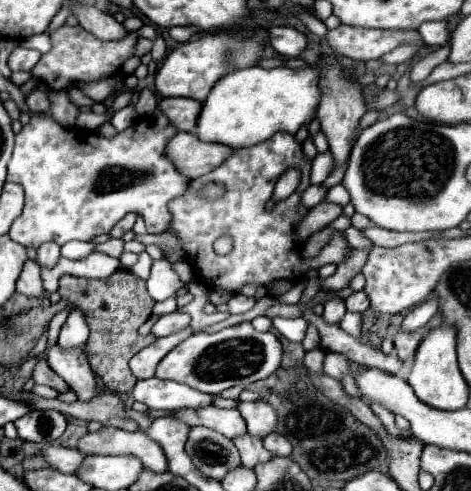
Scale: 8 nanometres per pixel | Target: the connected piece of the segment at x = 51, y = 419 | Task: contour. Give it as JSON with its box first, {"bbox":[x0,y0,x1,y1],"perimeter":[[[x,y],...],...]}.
{"bbox":[14,410,66,444],"perimeter":[[[56,410],[28,412],[26,416],[18,418],[14,424],[16,424],[22,440],[42,442],[42,444],[52,444],[66,430],[66,418],[64,418],[64,414],[60,414]]]}

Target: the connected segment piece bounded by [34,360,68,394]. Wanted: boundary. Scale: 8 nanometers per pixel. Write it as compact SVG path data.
M40 360L40 362L34 366L34 380L36 380L38 384L46 384L46 386L58 388L58 392L60 392L60 394L68 390L66 382L64 382L62 378L58 378L58 376L50 370L50 366L48 366L44 360Z

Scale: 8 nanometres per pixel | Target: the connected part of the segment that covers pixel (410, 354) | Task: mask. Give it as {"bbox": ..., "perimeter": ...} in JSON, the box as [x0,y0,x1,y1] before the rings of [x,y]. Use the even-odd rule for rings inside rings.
{"bbox":[394,332,422,362],"perimeter":[[[398,332],[396,338],[394,338],[394,350],[396,350],[396,354],[398,354],[404,362],[410,362],[410,360],[414,358],[414,352],[416,352],[420,340],[422,340],[420,334]]]}

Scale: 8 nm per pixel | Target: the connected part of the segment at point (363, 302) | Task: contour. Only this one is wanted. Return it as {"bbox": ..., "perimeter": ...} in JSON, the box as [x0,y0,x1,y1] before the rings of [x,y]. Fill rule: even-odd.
{"bbox":[348,292,370,314],"perimeter":[[[354,292],[352,296],[348,296],[348,310],[350,312],[358,312],[358,314],[364,314],[368,310],[370,302],[366,298],[364,292]]]}

